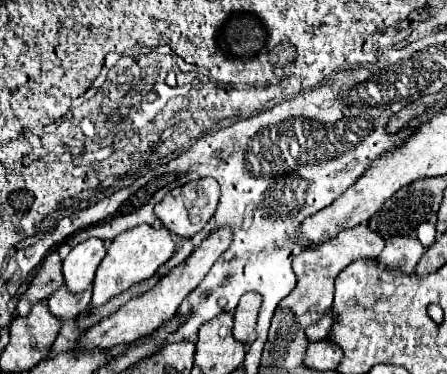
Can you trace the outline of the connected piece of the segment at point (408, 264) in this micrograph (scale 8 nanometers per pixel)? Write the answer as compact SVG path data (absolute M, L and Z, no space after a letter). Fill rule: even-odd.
M395 236L389 238L383 252L379 254L377 262L387 270L401 270L403 274L413 274L419 258L423 256L425 248L413 236Z

